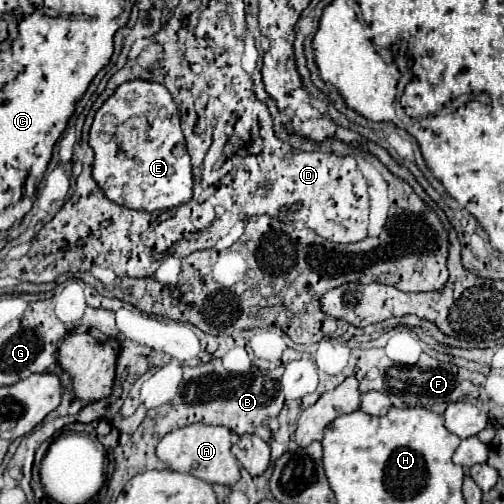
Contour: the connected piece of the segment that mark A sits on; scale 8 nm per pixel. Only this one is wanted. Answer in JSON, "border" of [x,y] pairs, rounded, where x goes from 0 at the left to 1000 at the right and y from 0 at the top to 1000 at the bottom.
{"border":[[[381,839],[373,847],[349,851],[333,859],[310,887],[310,903],[337,931],[357,938],[377,938],[401,954],[433,958],[433,962],[464,962],[476,950],[472,911],[456,895],[460,887],[460,855],[452,847],[425,847],[409,839]]]}

